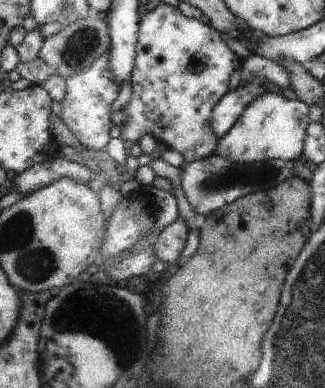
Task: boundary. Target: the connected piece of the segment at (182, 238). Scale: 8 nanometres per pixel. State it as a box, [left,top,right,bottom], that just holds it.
[154,217,188,263]

